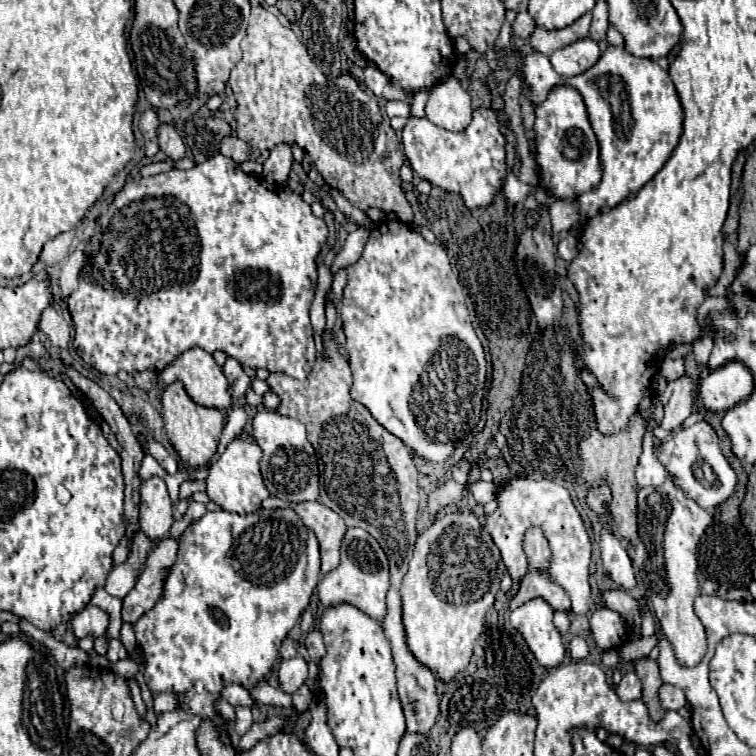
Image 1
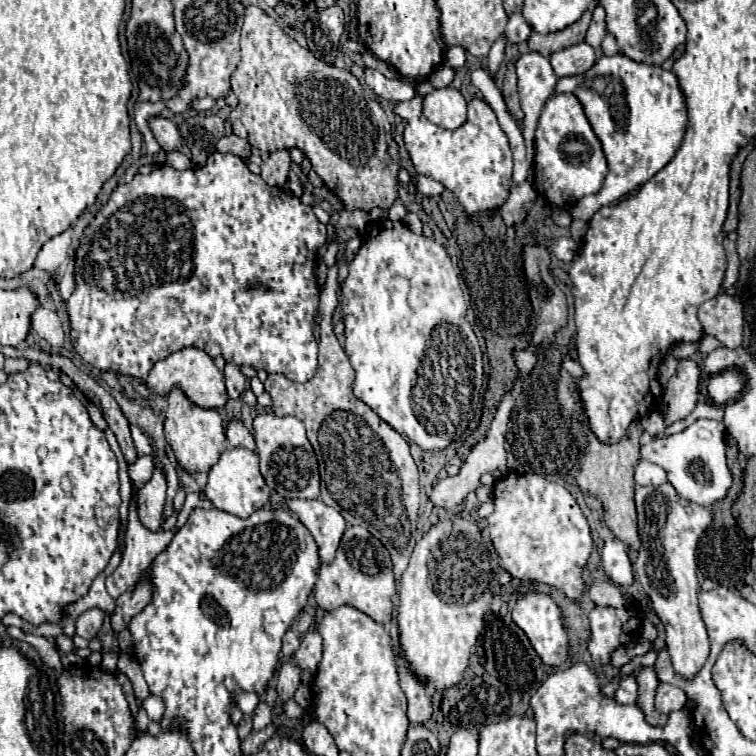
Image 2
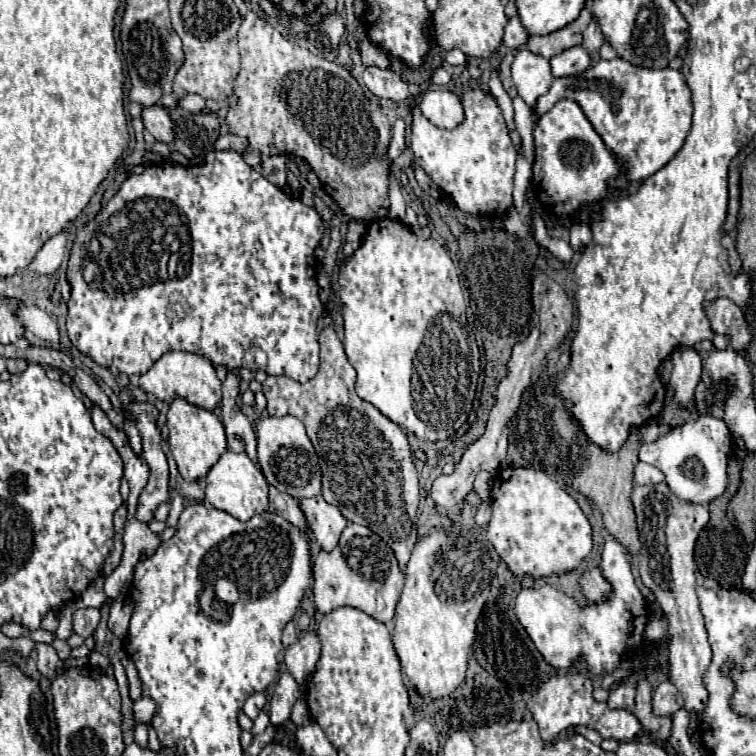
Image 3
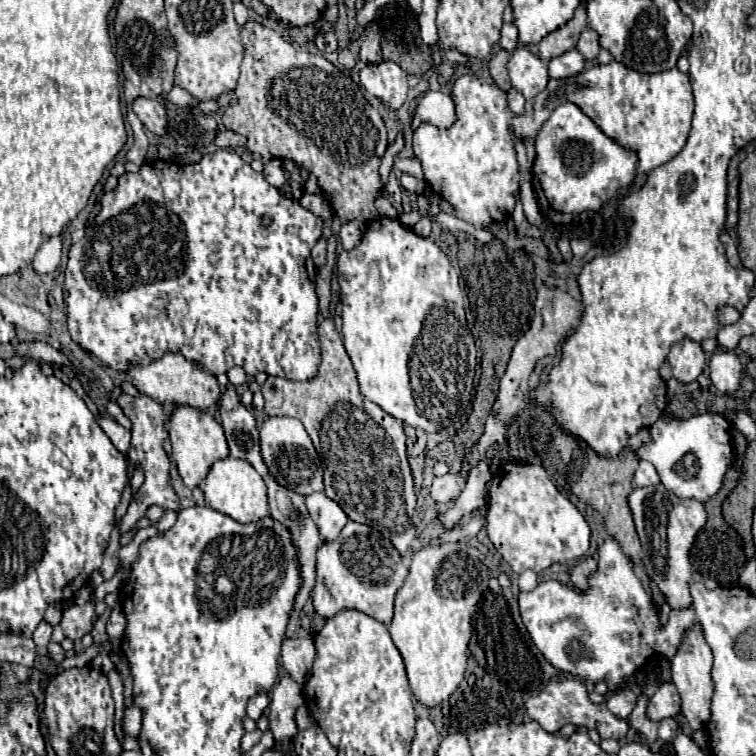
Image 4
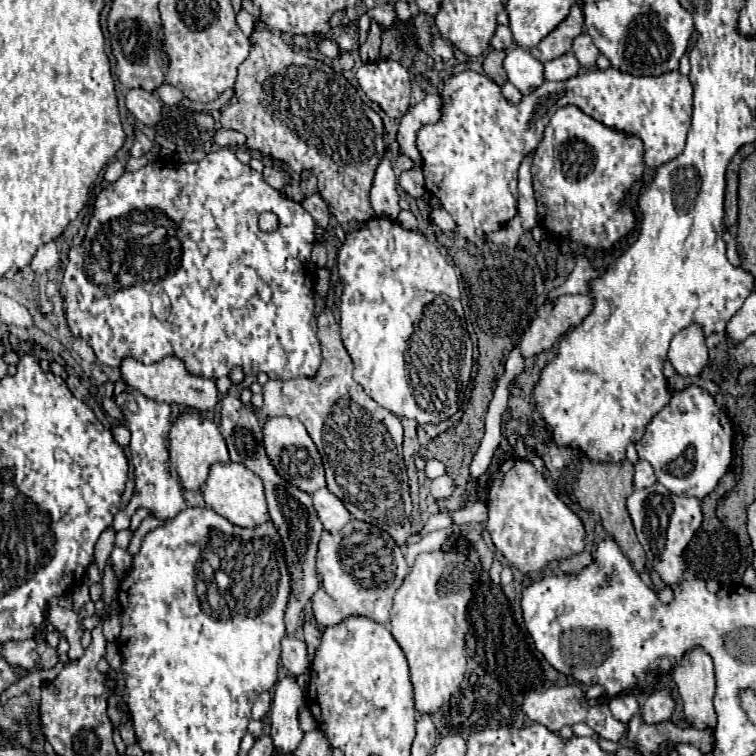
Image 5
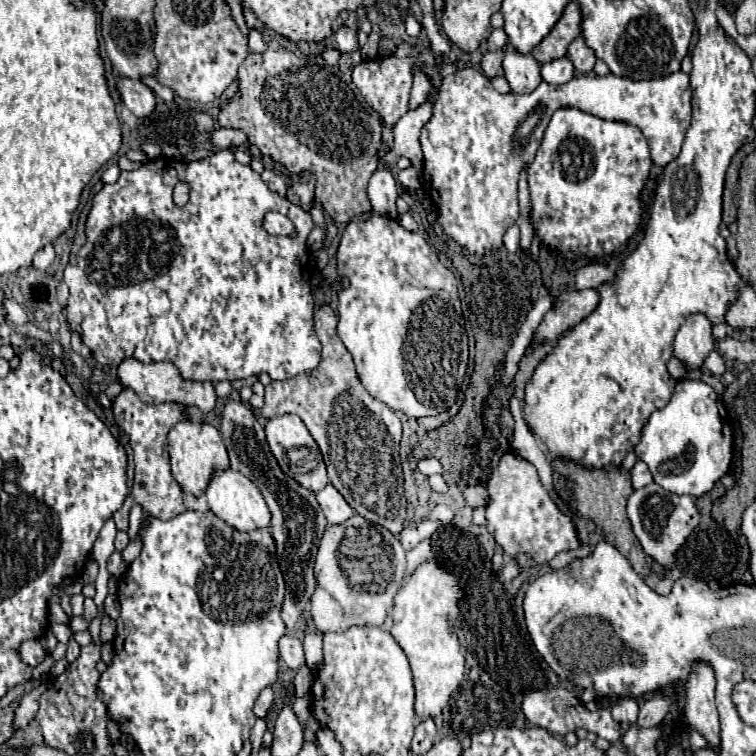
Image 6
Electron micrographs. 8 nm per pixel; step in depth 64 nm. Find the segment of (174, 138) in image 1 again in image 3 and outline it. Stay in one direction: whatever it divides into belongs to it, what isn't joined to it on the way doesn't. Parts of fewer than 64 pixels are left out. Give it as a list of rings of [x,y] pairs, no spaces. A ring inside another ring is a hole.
[[[160,106],[144,108],[142,122],[144,122],[144,128],[158,142],[164,142],[164,144],[174,142],[174,124],[172,124],[172,120],[170,120],[170,116],[168,116],[168,112],[164,108],[160,108]]]

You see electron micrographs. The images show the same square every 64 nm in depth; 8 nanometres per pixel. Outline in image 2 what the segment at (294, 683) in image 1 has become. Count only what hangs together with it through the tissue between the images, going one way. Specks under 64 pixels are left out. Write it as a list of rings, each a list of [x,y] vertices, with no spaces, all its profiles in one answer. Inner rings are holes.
[[[292,658],[286,660],[282,664],[282,668],[280,668],[280,674],[278,674],[278,686],[276,686],[278,694],[284,700],[292,698],[294,692],[296,692],[296,688],[300,686],[300,682],[302,682],[302,668]]]

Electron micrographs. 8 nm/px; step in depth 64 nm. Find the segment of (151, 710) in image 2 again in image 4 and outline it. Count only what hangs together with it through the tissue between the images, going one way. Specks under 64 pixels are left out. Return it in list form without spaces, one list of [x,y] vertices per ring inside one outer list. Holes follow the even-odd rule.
[[[132,704],[128,710],[126,710],[126,718],[124,718],[124,732],[128,736],[138,736],[140,734],[140,728],[142,728],[142,714],[144,710],[138,706],[138,704]]]

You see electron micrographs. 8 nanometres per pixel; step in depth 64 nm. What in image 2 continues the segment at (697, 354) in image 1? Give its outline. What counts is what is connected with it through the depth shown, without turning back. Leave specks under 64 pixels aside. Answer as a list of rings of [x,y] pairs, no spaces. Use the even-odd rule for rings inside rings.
[[[704,336],[700,342],[698,342],[698,352],[700,354],[704,354],[704,356],[708,356],[714,348],[718,348],[720,346],[720,342],[714,338],[714,336]]]

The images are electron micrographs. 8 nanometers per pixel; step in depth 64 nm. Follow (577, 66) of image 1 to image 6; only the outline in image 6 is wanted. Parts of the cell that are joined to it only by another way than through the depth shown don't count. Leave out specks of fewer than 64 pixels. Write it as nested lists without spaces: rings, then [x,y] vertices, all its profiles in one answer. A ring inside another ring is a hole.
[[[566,56],[542,64],[542,80],[548,84],[566,84],[572,78],[574,78],[574,64]]]

